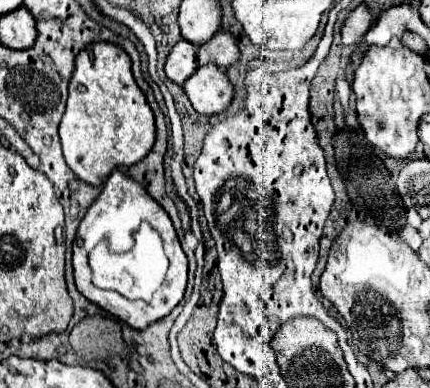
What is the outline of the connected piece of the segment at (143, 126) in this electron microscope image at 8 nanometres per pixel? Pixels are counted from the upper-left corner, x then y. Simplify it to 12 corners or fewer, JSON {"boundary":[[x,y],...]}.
{"boundary":[[122,47],[80,49],[60,123],[90,185],[146,157],[154,113]]}

